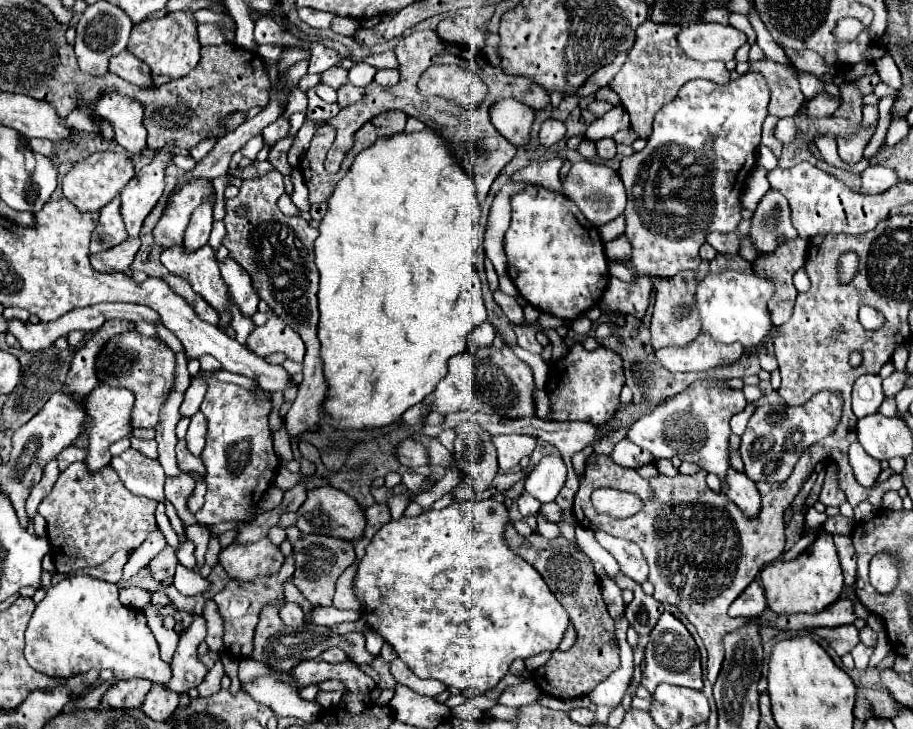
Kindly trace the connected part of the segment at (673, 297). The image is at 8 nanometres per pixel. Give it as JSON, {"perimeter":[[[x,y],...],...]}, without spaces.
{"perimeter":[[[693,270],[679,272],[673,278],[651,276],[655,288],[655,306],[653,306],[653,320],[651,320],[651,342],[653,348],[659,350],[661,346],[685,346],[701,332],[701,316],[695,304],[695,288],[697,288],[697,274]]]}

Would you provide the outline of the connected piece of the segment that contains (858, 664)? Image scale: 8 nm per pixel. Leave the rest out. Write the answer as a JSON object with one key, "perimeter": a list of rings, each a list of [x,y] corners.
{"perimeter":[[[857,644],[851,650],[851,654],[853,654],[853,660],[855,660],[855,668],[857,670],[865,670],[867,668],[867,662],[869,662],[869,658],[873,654],[873,648],[867,648],[865,644]]]}

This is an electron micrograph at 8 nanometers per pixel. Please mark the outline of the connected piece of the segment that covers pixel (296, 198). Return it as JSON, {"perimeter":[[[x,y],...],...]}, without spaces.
{"perimeter":[[[293,168],[291,180],[293,180],[293,184],[295,184],[295,192],[293,192],[293,196],[291,196],[293,204],[295,204],[299,210],[309,212],[309,210],[311,210],[311,204],[309,204],[309,196],[307,196],[307,186],[305,186],[305,182],[303,182],[303,176],[301,176],[299,168]]]}

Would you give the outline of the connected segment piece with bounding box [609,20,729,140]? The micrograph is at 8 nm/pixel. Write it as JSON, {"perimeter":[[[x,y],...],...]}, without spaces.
{"perimeter":[[[647,20],[637,28],[637,40],[633,48],[629,50],[629,58],[619,70],[619,74],[613,78],[609,84],[621,98],[623,108],[631,116],[631,128],[637,132],[639,138],[647,140],[651,136],[651,124],[653,116],[657,110],[665,104],[669,104],[679,88],[687,84],[689,80],[711,80],[717,84],[727,84],[729,82],[729,70],[725,68],[723,62],[695,62],[685,56],[677,42],[677,34],[681,32],[681,26],[671,26],[671,24],[655,24]]]}

